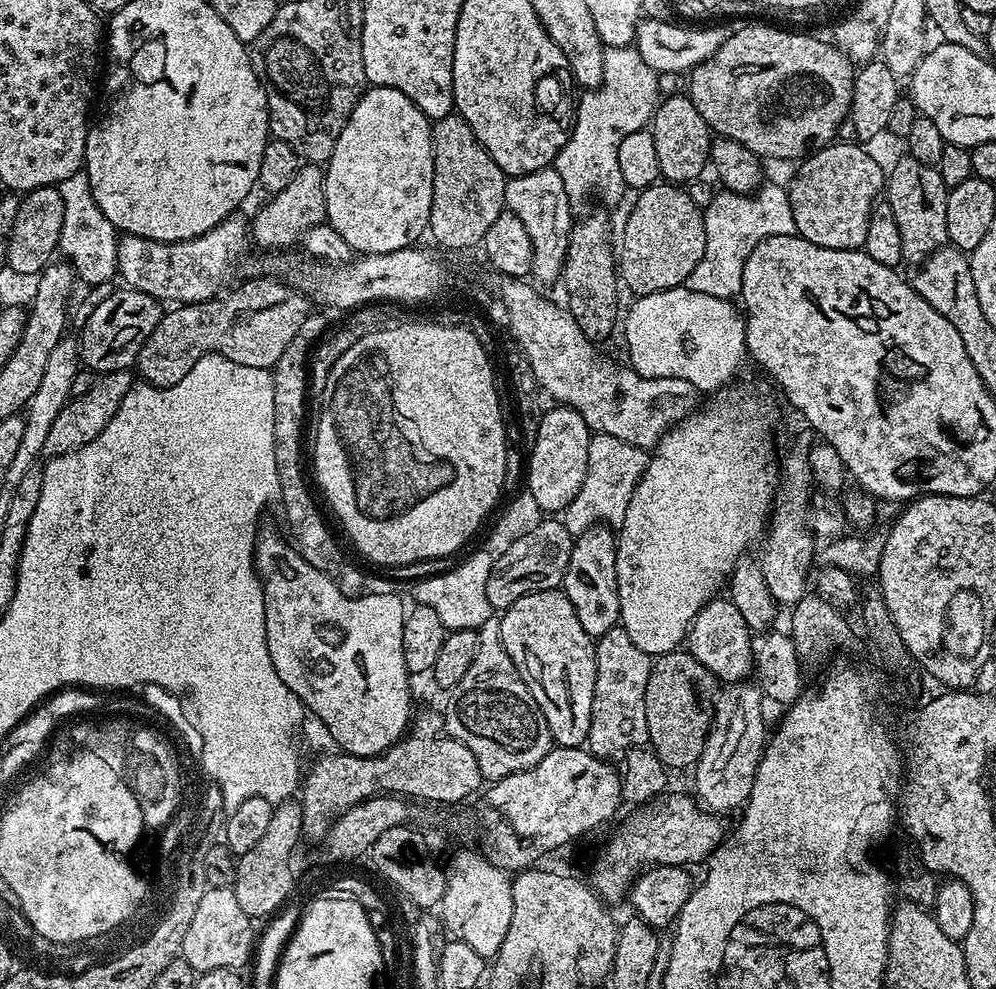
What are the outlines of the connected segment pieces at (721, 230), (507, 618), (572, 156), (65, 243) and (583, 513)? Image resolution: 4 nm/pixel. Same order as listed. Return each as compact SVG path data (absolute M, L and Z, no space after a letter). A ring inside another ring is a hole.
M761 183L755 192L720 193L703 209L706 226L706 250L702 250L702 258L698 266L688 275L686 285L690 290L714 295L715 298L732 300L739 297L742 286L742 270L746 258L766 238L775 236L797 235L794 226L794 210L790 210L790 198L787 187L782 183Z
M560 590L526 594L518 598L518 602L514 602L509 608L503 609L499 621L502 630L502 646L506 646L506 654L510 654L522 682L526 682L530 694L534 694L534 702L538 702L550 726L553 741L561 748L581 747L588 739L592 717L596 677L596 640L590 634L586 634L586 630L582 630L582 622L578 622L578 614L574 614L574 606L570 606L570 598L566 598Z
M635 46L605 47L602 78L603 82L599 87L581 93L583 96L581 100L579 97L566 146L559 151L552 163L552 167L562 179L568 200L574 206L580 206L580 203L594 194L602 194L604 199L616 202L624 192L626 193L622 172L618 170L618 149L627 135L643 131L647 127L660 100L657 88L658 75L642 60Z
M83 170L76 172L70 178L64 180L58 187L63 194L64 202L59 253L67 263L72 265L73 271L79 279L81 277L88 284L104 284L111 276L115 277L117 275L118 229L110 222L110 218L106 218L106 214L102 214L98 202L92 200L87 172Z
M595 433L587 448L586 478L582 489L562 513L564 525L574 535L580 535L586 529L598 526L618 526L625 518L626 507L641 475L648 464L649 453L634 447L620 438Z

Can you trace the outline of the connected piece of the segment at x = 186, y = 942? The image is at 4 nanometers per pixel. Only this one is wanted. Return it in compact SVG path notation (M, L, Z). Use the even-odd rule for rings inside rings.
M229 886L227 888L209 888L206 890L206 894L202 894L202 898L198 905L198 911L194 913L194 919L190 921L190 927L186 929L186 938L182 938L182 946L180 947L179 955L183 956L186 962L190 962L190 966L197 972L209 972L210 970L226 970L231 968L233 970L243 969L243 964L246 965L253 959L254 956L254 945L257 943L258 932L257 929L252 929L252 924L254 924L253 917L250 917L246 914L246 910L242 910L242 906L238 903L238 898L236 897L235 887Z

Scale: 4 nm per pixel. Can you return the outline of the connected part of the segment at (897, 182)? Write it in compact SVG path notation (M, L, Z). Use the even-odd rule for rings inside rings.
M904 154L886 176L886 202L894 210L898 234L902 234L902 254L907 263L919 266L931 252L948 244L946 230L946 198L948 187L942 182L935 166L918 162Z

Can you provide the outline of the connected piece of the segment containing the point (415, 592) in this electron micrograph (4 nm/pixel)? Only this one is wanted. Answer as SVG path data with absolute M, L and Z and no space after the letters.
M476 552L473 556L466 557L457 568L418 581L412 588L413 601L422 606L430 606L446 630L479 630L482 622L493 619L494 616L490 598L486 598L486 582L490 578L493 559L493 553Z

